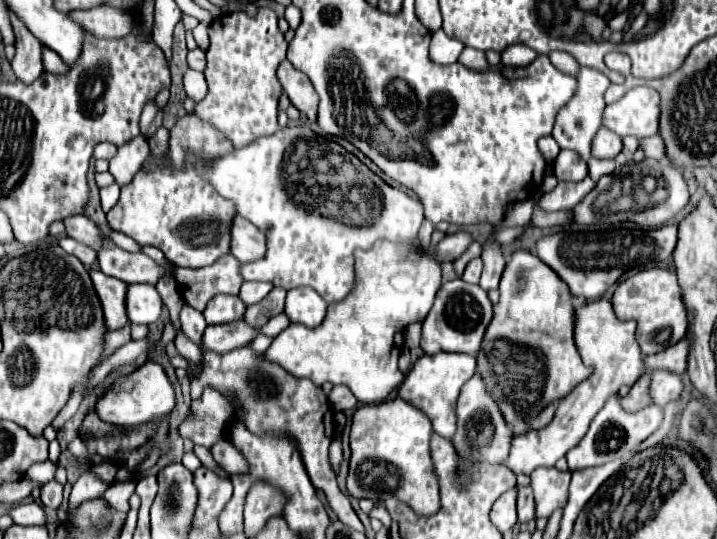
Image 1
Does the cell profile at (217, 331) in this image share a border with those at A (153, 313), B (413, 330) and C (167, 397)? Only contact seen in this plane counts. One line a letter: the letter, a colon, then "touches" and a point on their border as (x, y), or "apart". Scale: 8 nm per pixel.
A: apart
B: apart
C: apart

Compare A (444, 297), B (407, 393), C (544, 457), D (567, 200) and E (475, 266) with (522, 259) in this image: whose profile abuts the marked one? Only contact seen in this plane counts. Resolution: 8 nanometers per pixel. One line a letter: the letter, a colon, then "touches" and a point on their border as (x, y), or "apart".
A: touches (485, 330)
B: touches (475, 365)
C: touches (579, 355)
D: apart
E: apart

